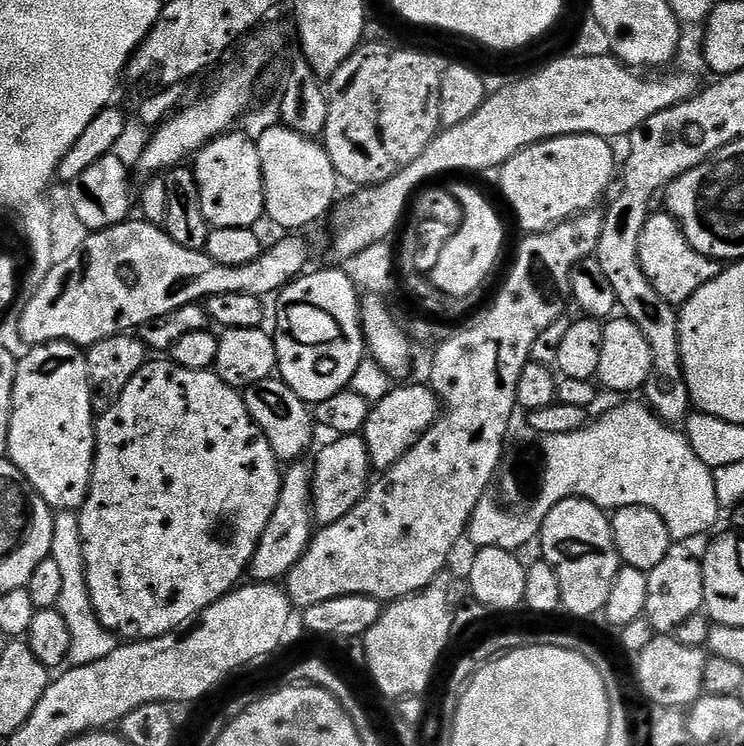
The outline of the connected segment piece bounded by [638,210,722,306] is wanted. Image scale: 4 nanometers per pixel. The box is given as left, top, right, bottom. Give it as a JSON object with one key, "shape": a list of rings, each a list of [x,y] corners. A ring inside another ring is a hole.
{"shape":[[[666,210],[653,211],[642,230],[642,238],[638,244],[638,260],[646,278],[650,278],[650,286],[666,298],[673,306],[682,306],[697,292],[706,286],[722,270],[721,265],[706,254],[698,254],[694,246],[680,229],[680,224]]]}

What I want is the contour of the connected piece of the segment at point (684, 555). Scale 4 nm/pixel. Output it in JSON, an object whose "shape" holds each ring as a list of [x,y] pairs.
{"shape":[[[684,542],[673,543],[666,558],[650,570],[646,582],[646,610],[650,626],[654,626],[657,634],[672,634],[686,618],[698,615],[704,608],[704,566],[699,555],[691,552]]]}

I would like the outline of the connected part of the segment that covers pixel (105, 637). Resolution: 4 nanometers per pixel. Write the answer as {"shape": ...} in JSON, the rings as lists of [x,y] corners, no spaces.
{"shape":[[[57,511],[55,513],[54,542],[50,559],[58,562],[62,573],[62,598],[58,598],[56,608],[59,609],[70,630],[68,660],[73,665],[102,662],[102,658],[114,654],[118,646],[118,636],[102,624],[92,605],[84,565],[84,543],[80,533],[80,518],[76,512]]]}

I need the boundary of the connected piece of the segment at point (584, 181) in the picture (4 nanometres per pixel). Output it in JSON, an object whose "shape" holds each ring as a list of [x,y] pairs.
{"shape":[[[556,136],[552,140],[543,140],[540,144],[532,144],[528,148],[523,148],[518,154],[514,154],[514,158],[510,158],[499,169],[498,175],[500,175],[500,188],[504,191],[504,196],[508,199],[508,204],[512,207],[514,215],[520,219],[520,224],[525,229],[525,233],[531,234],[534,232],[547,232],[549,228],[552,228],[555,224],[561,224],[563,220],[568,220],[571,216],[578,216],[582,212],[591,212],[597,207],[596,204],[604,195],[608,192],[608,187],[612,184],[612,179],[617,179],[618,176],[618,156],[612,153],[612,148],[607,139],[603,136]]]}

